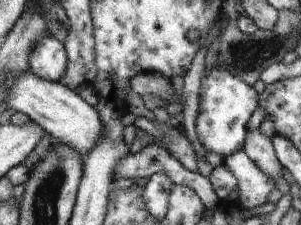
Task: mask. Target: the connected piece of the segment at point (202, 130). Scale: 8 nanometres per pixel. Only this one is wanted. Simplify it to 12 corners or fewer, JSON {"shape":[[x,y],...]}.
{"shape":[[206,69],[196,134],[222,158],[241,151],[259,92]]}

